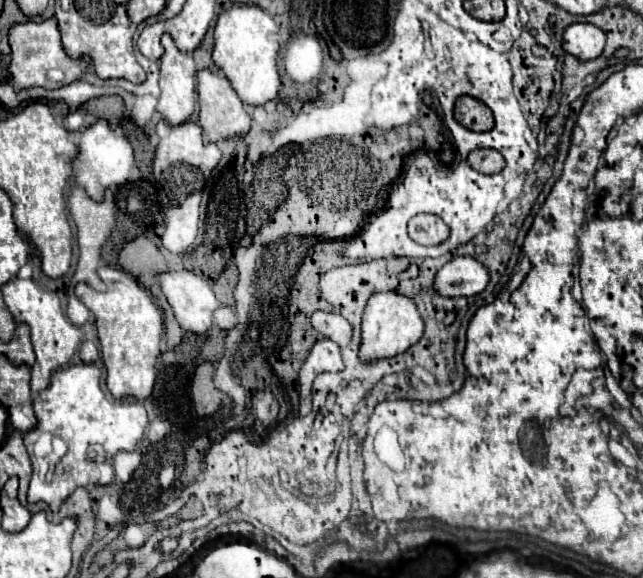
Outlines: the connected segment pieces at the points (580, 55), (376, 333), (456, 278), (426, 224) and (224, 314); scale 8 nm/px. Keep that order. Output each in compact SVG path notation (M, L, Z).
M570 24L564 32L564 50L578 60L594 60L606 44L604 32L594 24Z
M396 290L374 292L364 308L360 356L364 360L380 360L380 358L396 356L400 352L406 352L410 346L414 346L422 338L422 334L424 334L424 320L412 298Z
M454 256L436 274L436 292L444 296L474 296L490 282L488 268L472 256Z
M418 214L408 222L408 234L422 246L436 246L448 240L450 230L436 214Z
M220 306L220 308L214 312L214 324L216 324L218 328L222 328L222 330L230 330L230 328L234 328L234 326L238 324L238 316L236 316L236 312L234 312L232 308Z

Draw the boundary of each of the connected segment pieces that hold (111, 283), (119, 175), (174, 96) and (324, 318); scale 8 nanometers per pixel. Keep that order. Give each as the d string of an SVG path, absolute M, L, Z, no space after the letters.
M102 266L98 270L98 276L106 286L104 292L98 292L88 284L78 284L76 296L96 316L98 340L102 348L102 360L106 366L106 386L114 398L148 398L156 380L154 366L160 354L160 336L164 332L162 310L156 306L152 294L122 268Z
M98 120L94 126L86 128L82 132L80 144L78 144L80 152L76 156L76 160L72 162L74 168L74 176L80 188L86 190L86 194L96 200L102 202L104 200L104 192L108 188L120 188L126 182L137 181L136 178L136 161L134 158L134 150L130 146L130 142L126 140L126 136L118 136L110 124L106 120Z
M170 34L162 36L164 56L160 58L160 100L158 112L168 124L182 124L196 108L196 66L190 54L176 48Z
M334 312L312 314L312 326L326 338L334 340L338 346L346 346L352 340L352 324Z

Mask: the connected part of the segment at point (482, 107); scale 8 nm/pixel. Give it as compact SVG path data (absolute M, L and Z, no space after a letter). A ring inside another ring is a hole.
M470 96L458 98L456 108L454 108L454 118L458 124L462 124L464 128L472 132L486 132L494 128L492 110L484 102Z

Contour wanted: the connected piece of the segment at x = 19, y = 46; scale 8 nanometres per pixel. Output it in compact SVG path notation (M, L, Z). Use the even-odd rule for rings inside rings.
M50 18L46 22L24 22L24 24L14 24L8 32L8 40L12 46L12 62L10 62L10 74L12 74L12 84L14 90L26 90L26 88L60 88L64 84L76 82L80 78L84 78L90 60L88 58L78 58L72 60L70 56L66 56L66 52L62 50L60 44L60 34L56 30L56 20ZM50 70L58 70L62 72L62 78L58 82L50 80Z

